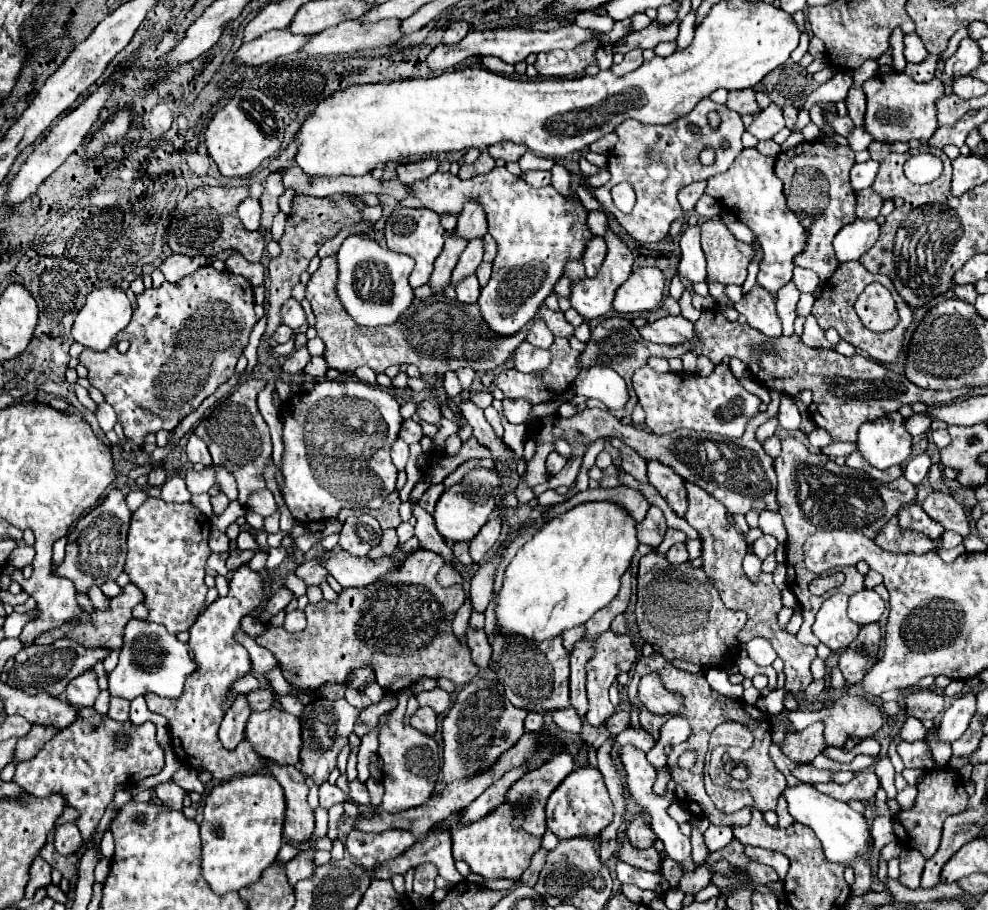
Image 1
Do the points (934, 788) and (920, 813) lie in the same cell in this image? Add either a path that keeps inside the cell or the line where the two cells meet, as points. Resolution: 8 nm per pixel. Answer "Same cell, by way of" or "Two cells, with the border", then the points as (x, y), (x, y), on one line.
Same cell, by way of (937, 798)

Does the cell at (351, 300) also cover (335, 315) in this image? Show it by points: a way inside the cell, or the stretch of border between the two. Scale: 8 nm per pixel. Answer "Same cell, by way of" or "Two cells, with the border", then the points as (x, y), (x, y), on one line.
Two cells, with the border (337, 264), (335, 292), (338, 296), (339, 304), (342, 304), (347, 316), (350, 316), (351, 320), (364, 327), (382, 326)

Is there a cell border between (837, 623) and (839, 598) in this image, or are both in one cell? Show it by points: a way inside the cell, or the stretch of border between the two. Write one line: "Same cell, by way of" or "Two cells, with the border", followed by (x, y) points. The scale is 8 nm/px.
Same cell, by way of (835, 611)

